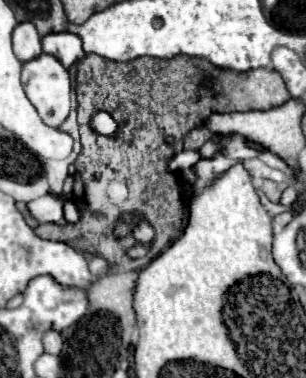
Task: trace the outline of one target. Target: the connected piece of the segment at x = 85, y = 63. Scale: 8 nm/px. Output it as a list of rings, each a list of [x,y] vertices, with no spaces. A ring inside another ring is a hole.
[[[86,54],[78,62],[76,94],[82,152],[76,160],[74,202],[82,218],[76,224],[52,228],[52,232],[46,232],[46,224],[40,224],[34,232],[40,238],[62,240],[84,252],[96,252],[112,266],[124,270],[142,270],[182,236],[186,192],[176,172],[168,170],[168,162],[184,150],[184,134],[204,126],[210,112],[270,110],[290,100],[282,76],[272,68],[248,72],[218,70],[202,58],[184,54],[166,60],[142,56],[132,62],[112,62],[96,54]],[[204,78],[212,78],[210,90],[200,88]],[[98,110],[106,110],[118,122],[118,134],[114,138],[90,132],[88,122]],[[168,136],[174,138],[174,144],[166,142]],[[126,214],[148,222],[156,232],[144,258],[130,258],[126,252],[136,242],[114,234],[116,222]]]

